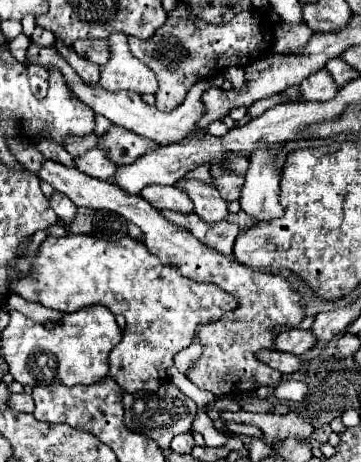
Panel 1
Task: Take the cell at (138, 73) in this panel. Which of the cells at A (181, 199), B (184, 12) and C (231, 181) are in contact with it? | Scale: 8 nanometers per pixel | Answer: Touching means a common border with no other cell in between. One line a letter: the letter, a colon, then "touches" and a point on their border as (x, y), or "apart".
A: apart
B: touches (143, 63)
C: apart

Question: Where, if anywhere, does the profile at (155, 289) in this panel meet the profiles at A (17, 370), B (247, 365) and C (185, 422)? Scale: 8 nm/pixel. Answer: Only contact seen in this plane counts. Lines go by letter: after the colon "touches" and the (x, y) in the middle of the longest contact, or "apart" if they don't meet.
A: touches (94, 305)
B: touches (196, 281)
C: touches (146, 391)

